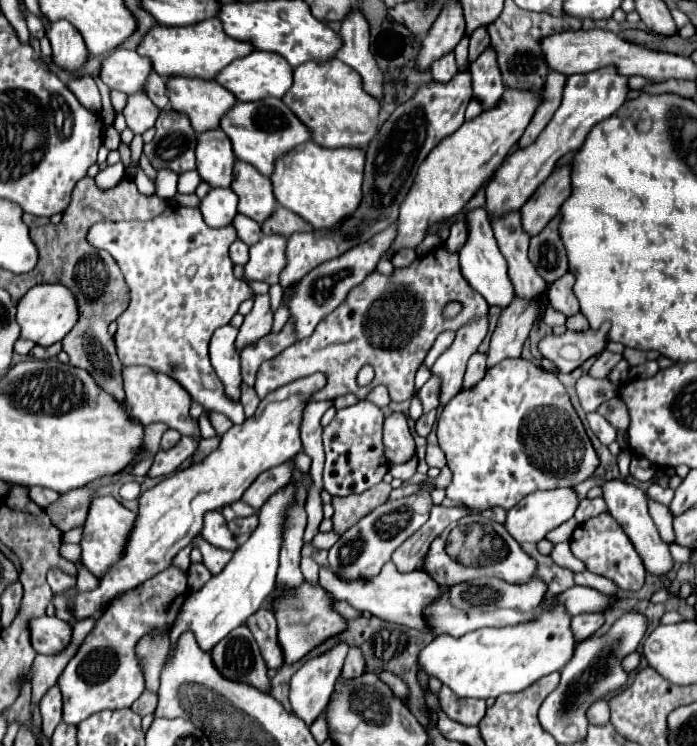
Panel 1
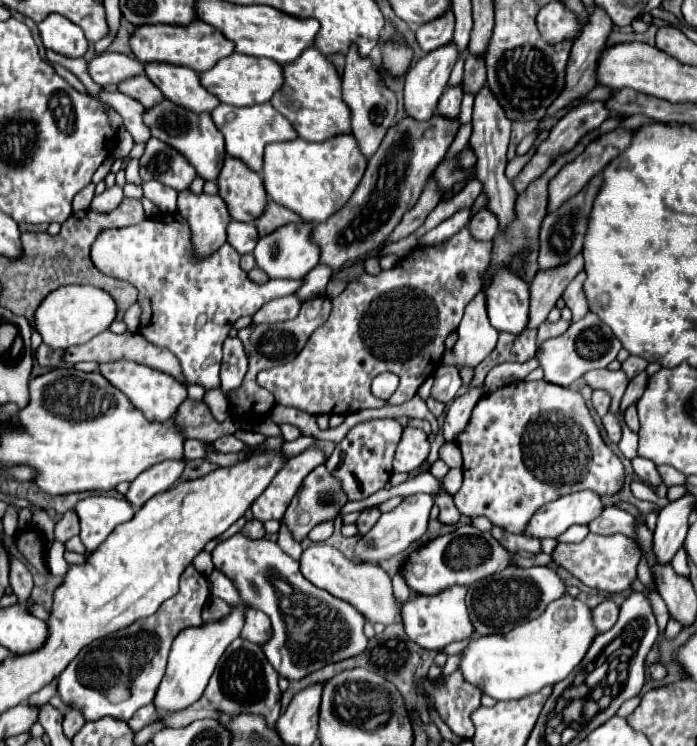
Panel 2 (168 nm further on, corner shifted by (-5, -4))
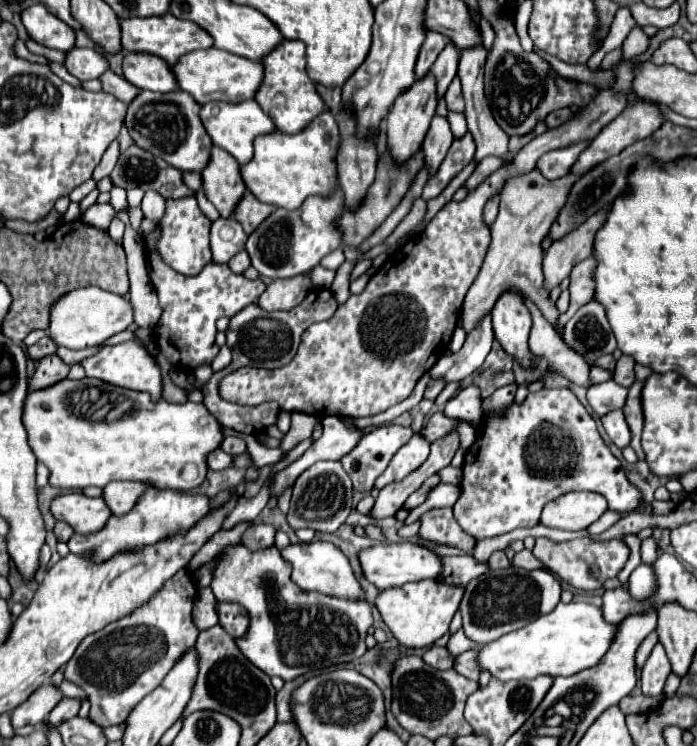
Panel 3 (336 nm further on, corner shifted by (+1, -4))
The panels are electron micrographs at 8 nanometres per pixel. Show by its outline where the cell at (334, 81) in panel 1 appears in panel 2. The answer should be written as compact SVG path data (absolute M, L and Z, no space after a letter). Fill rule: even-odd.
M316 47L304 49L296 61L282 65L282 71L284 91L274 95L272 105L292 123L300 139L326 141L338 133L350 133L350 115L346 103L342 101L342 81L334 65ZM282 93L290 95L290 103L282 101Z

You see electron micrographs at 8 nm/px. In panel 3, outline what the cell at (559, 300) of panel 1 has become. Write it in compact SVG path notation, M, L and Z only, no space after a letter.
M588 257L588 259L584 259L584 261L580 261L580 263L572 269L572 273L570 273L570 287L568 287L568 291L570 291L570 307L568 307L568 311L566 311L564 315L560 315L558 319L558 325L560 327L564 327L566 321L568 321L582 305L586 305L588 301L592 301L592 297L594 297L592 269L594 269L594 265L596 265L594 257Z

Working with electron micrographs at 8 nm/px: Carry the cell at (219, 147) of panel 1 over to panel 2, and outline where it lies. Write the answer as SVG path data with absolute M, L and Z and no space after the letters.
M168 99L156 103L154 107L144 111L144 125L150 129L150 135L168 143L172 149L176 149L180 155L184 155L188 159L188 163L196 169L198 177L206 179L206 181L214 181L216 175L220 173L222 161L226 157L224 151L224 137L220 135L220 131L216 129L216 125L212 123L210 113L194 113L188 111Z

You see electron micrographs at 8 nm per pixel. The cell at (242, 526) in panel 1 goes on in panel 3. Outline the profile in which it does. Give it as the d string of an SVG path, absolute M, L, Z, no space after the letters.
M252 525L244 531L242 545L248 547L250 551L270 547L270 545L274 545L274 533L276 533L276 529L270 525Z

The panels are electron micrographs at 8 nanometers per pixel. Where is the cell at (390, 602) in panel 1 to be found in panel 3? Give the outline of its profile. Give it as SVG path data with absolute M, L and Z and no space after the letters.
M312 541L312 543L296 543L288 545L286 549L280 551L286 561L292 563L292 581L304 589L304 591L316 591L324 593L330 597L344 597L344 599L354 599L354 601L364 601L366 591L362 589L360 581L352 573L350 561L344 557L344 553L328 541Z

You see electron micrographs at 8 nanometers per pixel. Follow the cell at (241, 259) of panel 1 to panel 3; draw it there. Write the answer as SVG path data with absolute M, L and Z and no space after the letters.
M240 251L240 253L236 253L236 255L228 261L228 265L230 265L230 269L232 269L234 273L244 273L244 271L250 267L250 257L246 255L246 251Z

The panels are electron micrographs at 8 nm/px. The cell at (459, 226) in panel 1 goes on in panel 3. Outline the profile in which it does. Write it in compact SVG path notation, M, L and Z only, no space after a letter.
M492 197L492 199L486 203L486 207L484 207L482 217L484 217L484 221L488 223L488 227L494 223L494 219L496 219L496 215L498 215L498 203L500 203L500 199L498 199L498 197Z

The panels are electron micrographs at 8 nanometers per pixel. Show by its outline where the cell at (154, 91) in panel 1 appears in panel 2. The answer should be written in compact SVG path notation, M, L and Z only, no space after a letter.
M136 75L136 77L124 79L122 83L118 83L118 91L122 91L124 95L136 99L144 107L152 107L160 99L164 99L164 95L158 91L158 87L146 75Z

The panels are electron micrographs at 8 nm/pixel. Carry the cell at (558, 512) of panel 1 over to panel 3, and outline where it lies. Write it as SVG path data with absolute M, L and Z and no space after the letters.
M566 493L546 503L540 523L550 529L582 531L608 509L606 499L598 493Z

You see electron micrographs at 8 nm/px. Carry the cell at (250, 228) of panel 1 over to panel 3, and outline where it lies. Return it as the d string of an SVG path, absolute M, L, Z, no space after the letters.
M220 217L212 223L210 231L210 247L212 247L212 259L216 263L228 263L238 251L246 245L246 233L242 231L242 225L228 217Z

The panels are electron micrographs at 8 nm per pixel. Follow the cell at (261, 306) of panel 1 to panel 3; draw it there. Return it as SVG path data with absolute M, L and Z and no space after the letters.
M298 275L292 279L274 279L258 299L258 307L262 307L264 311L294 309L310 289L312 283L310 279L306 279L306 275Z

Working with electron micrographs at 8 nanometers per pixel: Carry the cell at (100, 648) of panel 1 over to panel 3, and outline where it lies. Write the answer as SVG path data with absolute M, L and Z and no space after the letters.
M178 571L164 589L132 615L106 625L102 631L88 635L76 649L74 659L64 667L64 679L78 685L90 701L90 721L110 727L126 721L132 707L154 691L180 655L196 643L198 627L194 627L192 607L198 585L190 571Z

